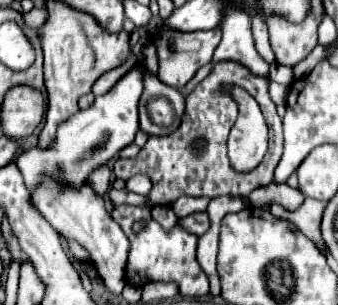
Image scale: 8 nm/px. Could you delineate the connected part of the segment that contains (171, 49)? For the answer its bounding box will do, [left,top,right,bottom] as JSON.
[151,25,221,89]

